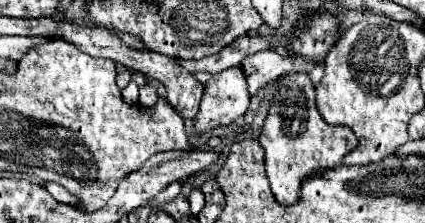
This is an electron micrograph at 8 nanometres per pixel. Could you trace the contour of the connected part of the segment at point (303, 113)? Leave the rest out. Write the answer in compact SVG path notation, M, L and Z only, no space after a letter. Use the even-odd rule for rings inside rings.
M290 75L276 83L270 113L262 127L260 145L266 149L266 175L272 193L282 207L288 207L300 201L300 185L312 171L342 165L342 157L358 145L358 139L350 129L326 125L322 121L308 75Z

